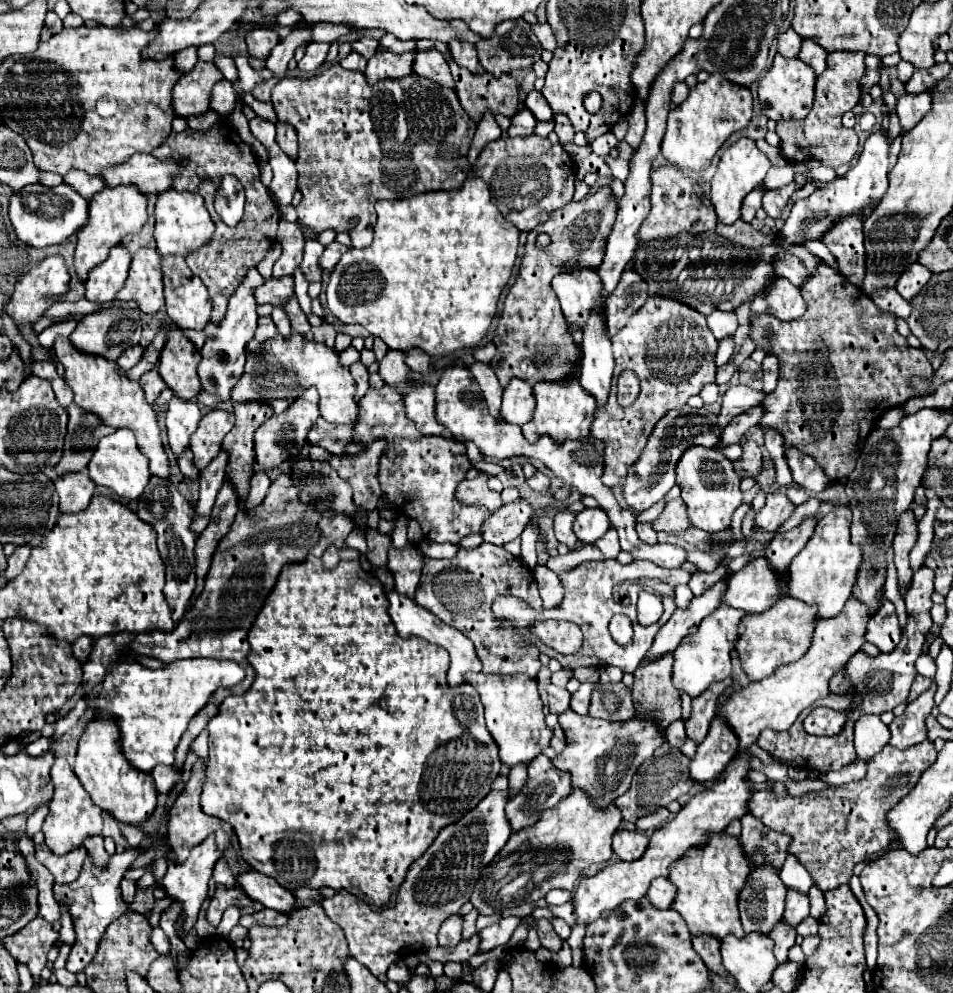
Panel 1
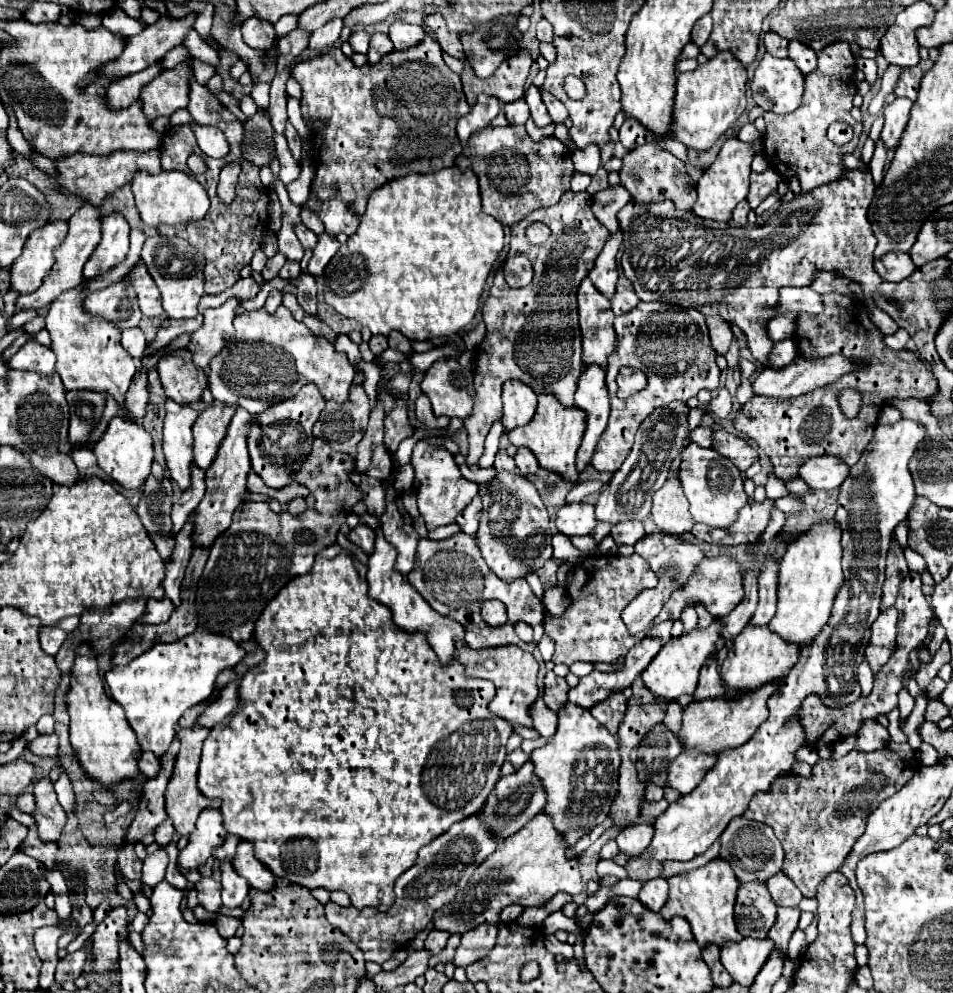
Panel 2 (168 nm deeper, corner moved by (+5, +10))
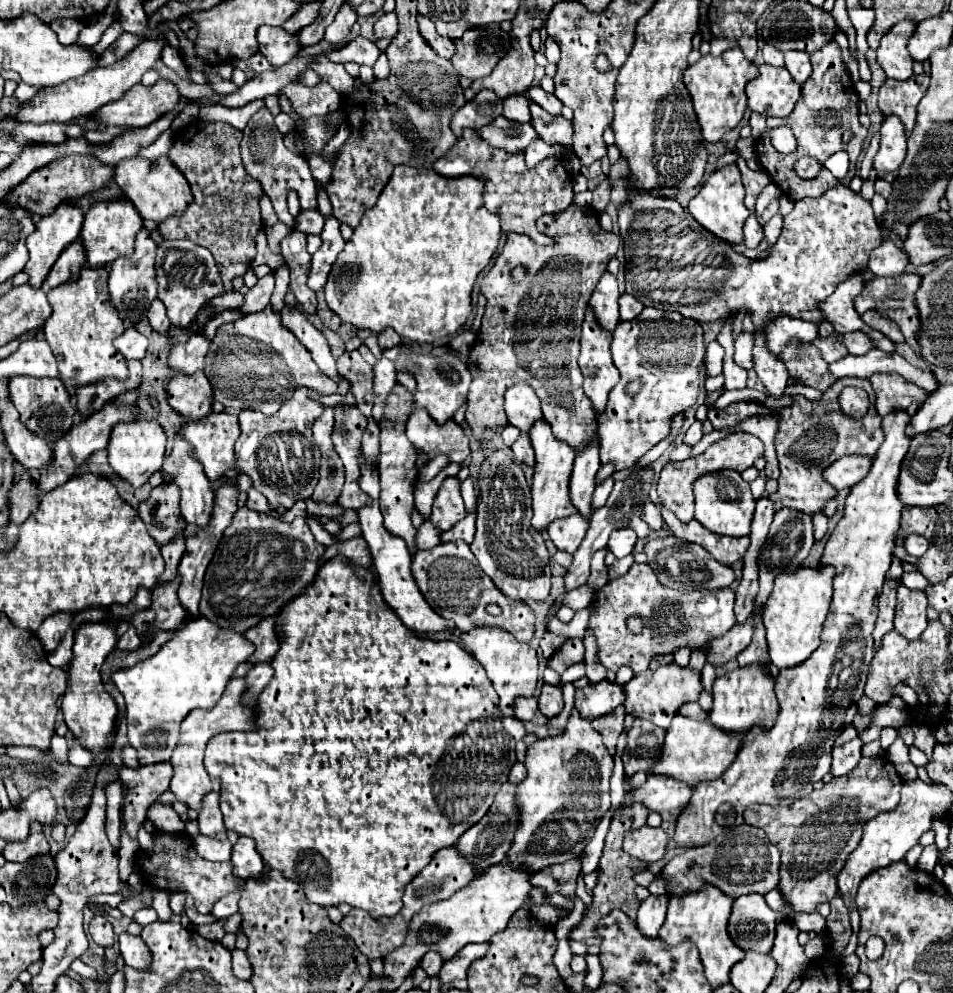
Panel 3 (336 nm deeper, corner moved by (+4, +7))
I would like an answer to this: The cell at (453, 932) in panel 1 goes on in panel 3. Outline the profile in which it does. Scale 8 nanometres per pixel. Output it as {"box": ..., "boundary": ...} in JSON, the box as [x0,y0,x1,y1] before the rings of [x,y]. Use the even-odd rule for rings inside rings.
{"box":[420,952,444,976],"boundary":[[[428,952],[428,954],[424,954],[424,958],[422,958],[422,962],[420,962],[420,966],[428,972],[428,976],[438,974],[440,968],[442,968],[442,964],[444,964],[444,960],[442,960],[442,956],[438,956],[436,952]]]}

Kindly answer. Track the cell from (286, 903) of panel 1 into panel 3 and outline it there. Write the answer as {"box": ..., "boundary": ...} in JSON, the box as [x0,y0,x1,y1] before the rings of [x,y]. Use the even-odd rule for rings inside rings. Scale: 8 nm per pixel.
{"box":[232,836,264,880],"boundary":[[[240,836],[238,842],[232,848],[232,866],[234,876],[248,880],[248,878],[260,878],[264,874],[264,862],[250,838]]]}

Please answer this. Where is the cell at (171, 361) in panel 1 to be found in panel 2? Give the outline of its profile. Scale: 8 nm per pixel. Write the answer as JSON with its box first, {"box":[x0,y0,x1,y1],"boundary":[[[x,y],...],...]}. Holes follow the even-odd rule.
{"box":[157,349,207,405],"boundary":[[[179,349],[163,357],[157,365],[157,371],[165,395],[179,405],[199,401],[207,389],[207,375],[205,371],[195,369],[189,349]]]}

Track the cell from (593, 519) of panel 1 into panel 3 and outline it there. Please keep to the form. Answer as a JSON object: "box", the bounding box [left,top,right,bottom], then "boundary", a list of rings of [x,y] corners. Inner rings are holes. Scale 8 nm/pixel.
{"box":[548,514,588,554],"boundary":[[[572,514],[566,518],[558,518],[554,522],[550,522],[548,526],[548,536],[552,538],[552,542],[556,544],[558,550],[570,552],[574,554],[574,550],[578,550],[586,530],[588,530],[588,518],[582,514]]]}

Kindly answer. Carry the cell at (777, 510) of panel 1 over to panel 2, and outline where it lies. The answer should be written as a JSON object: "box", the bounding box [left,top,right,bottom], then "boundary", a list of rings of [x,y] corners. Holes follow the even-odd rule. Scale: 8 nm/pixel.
{"box":[691,501,773,545],"boundary":[[[763,501],[763,503],[747,503],[741,513],[739,519],[723,529],[717,527],[705,527],[701,523],[695,523],[691,533],[699,539],[699,541],[707,541],[707,543],[717,543],[717,545],[741,545],[741,543],[751,543],[759,537],[759,533],[765,531],[767,523],[769,523],[769,511],[773,509],[773,501]]]}

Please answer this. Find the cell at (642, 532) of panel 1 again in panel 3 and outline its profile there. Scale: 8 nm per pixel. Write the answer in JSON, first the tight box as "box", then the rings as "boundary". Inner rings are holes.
{"box":[608,528,638,558],"boundary":[[[626,528],[626,530],[614,530],[614,534],[610,534],[608,548],[614,552],[616,558],[624,558],[624,556],[628,556],[628,554],[634,552],[636,540],[638,540],[638,536],[630,528]]]}

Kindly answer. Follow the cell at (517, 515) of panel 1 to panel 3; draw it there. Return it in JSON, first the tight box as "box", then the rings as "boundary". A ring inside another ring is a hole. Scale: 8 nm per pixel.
{"box":[442,512,476,544],"boundary":[[[468,512],[466,518],[462,518],[458,524],[454,524],[448,532],[442,532],[442,540],[450,542],[450,540],[464,540],[466,544],[472,542],[474,538],[474,522],[476,522],[476,514]]]}

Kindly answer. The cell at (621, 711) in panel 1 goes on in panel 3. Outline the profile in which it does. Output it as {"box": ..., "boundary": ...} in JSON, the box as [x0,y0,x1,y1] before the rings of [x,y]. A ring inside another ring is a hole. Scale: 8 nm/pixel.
{"box":[592,706,626,754],"boundary":[[[618,706],[610,714],[592,720],[592,726],[602,734],[602,738],[606,742],[606,748],[608,748],[610,754],[616,752],[616,740],[618,740],[620,732],[624,730],[624,716],[626,716],[624,706]]]}

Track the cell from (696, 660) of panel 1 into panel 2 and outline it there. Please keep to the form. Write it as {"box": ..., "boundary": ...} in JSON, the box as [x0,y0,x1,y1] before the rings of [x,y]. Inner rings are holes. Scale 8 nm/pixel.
{"box":[641,621,723,701],"boundary":[[[713,621],[705,629],[695,627],[689,635],[681,635],[679,639],[671,639],[669,643],[665,643],[665,647],[655,655],[653,663],[649,663],[649,667],[641,673],[645,687],[653,695],[657,695],[655,701],[673,701],[679,695],[695,691],[697,679],[699,679],[699,669],[705,665],[709,655],[715,651],[715,643],[719,639],[721,629],[723,629],[721,621]]]}

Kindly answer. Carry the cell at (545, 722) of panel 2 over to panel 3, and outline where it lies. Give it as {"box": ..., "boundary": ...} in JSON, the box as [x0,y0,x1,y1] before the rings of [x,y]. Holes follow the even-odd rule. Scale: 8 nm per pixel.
{"box":[514,698,548,726],"boundary":[[[518,698],[518,702],[514,702],[514,714],[520,720],[530,720],[540,726],[544,726],[548,722],[548,718],[538,712],[536,698]]]}

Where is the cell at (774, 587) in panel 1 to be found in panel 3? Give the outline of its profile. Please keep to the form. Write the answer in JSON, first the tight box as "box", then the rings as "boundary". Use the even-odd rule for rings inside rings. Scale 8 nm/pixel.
{"box":[588,564,736,674],"boundary":[[[632,564],[624,576],[610,580],[594,592],[588,628],[598,644],[596,658],[612,672],[626,664],[640,674],[656,654],[672,654],[680,646],[690,646],[694,650],[708,640],[726,634],[726,630],[736,624],[734,598],[736,596],[730,588],[698,590],[674,596],[672,592],[662,590],[648,564]],[[630,614],[640,614],[644,618],[644,630],[638,636],[630,634],[626,628],[626,618]]]}

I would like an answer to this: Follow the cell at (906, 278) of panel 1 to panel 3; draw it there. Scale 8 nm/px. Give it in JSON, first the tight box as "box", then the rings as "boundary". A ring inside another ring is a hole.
{"box":[868,240,908,276],"boundary":[[[884,240],[882,246],[870,252],[868,270],[874,276],[900,276],[908,266],[908,256],[892,240]]]}

